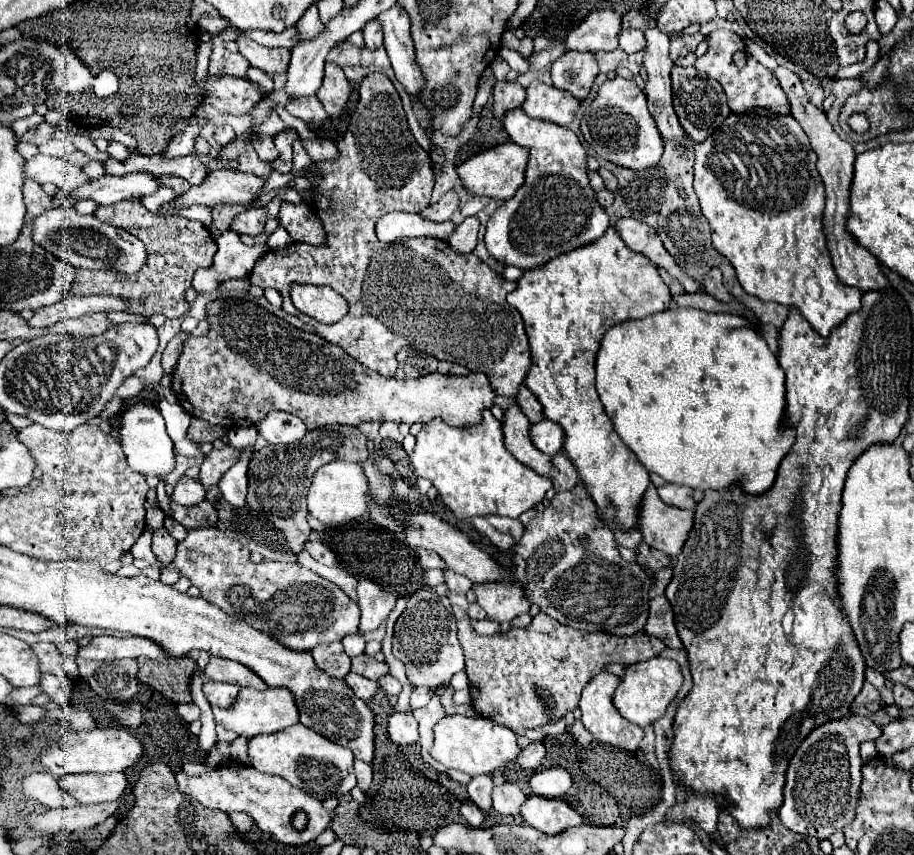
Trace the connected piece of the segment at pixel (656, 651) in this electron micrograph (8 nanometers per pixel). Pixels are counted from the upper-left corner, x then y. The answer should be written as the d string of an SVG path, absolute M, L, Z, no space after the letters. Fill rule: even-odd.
M454 607L454 617L456 617L456 623L458 623L458 641L460 641L464 657L466 657L466 673L468 673L468 679L470 679L472 705L484 717L512 729L518 735L524 735L528 729L536 729L536 727L546 723L546 709L540 705L540 699L534 691L536 687L552 691L552 697L554 697L552 717L562 717L566 711L572 711L572 709L578 707L580 691L584 689L584 685L596 673L602 671L604 665L608 665L608 663L632 665L632 663L638 663L638 661L646 661L650 657L660 655L662 649L666 647L662 639L646 635L644 631L634 633L630 637L616 637L616 635L610 635L610 633L586 633L586 631L566 627L566 625L550 619L544 613L538 613L528 627L510 629L504 635L488 635L488 637L478 635L470 627L470 621L468 621L468 615L466 615L464 609Z

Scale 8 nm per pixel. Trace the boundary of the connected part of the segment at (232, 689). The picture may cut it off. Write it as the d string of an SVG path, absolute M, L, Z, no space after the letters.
M206 681L204 683L204 695L208 697L210 705L228 709L232 705L232 701L236 699L236 695L238 695L238 687L236 685L230 685L230 683Z

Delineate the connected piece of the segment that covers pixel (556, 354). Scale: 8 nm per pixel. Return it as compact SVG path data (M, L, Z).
M610 227L596 243L558 255L544 267L526 271L518 281L518 289L508 295L508 303L520 311L532 349L532 365L524 383L542 403L542 415L564 429L566 439L562 449L576 467L582 485L594 501L598 519L616 523L622 531L638 529L638 513L644 491L650 485L650 475L642 467L638 457L626 447L626 443L622 443L620 435L612 427L610 417L604 411L604 405L594 387L594 361L600 349L600 341L610 327L670 309L672 295L664 285L658 269L644 255L628 249L618 231Z

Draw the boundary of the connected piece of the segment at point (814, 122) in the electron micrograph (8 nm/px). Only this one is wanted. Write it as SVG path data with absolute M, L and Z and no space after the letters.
M780 67L776 69L776 77L784 89L784 93L790 99L792 105L792 117L800 123L800 127L804 129L804 133L810 139L812 149L818 155L818 173L824 181L826 187L826 209L824 209L824 233L828 239L828 251L832 255L832 263L834 263L834 271L838 273L838 279L842 279L842 283L848 283L850 287L858 287L862 291L878 291L878 289L886 289L890 287L882 267L878 265L878 261L870 255L868 249L862 249L854 239L850 239L850 233L846 231L846 217L848 217L848 197L850 197L850 183L852 183L852 165L856 159L856 153L852 149L852 145L848 141L842 141L836 131L832 129L832 125L828 123L826 115L822 111L818 111L808 99L806 93L802 89L800 77L786 69Z

